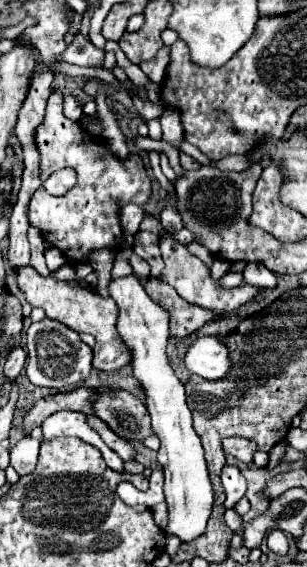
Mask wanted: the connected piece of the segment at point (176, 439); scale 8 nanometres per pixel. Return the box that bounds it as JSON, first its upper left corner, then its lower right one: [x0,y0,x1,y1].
[109,274,213,542]

